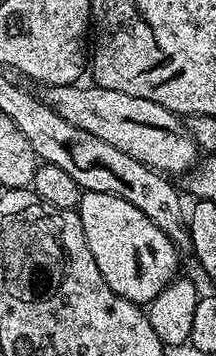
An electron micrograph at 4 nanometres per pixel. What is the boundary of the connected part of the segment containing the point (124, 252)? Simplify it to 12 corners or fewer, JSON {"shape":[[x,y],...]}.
{"shape":[[83,192],[89,252],[117,296],[146,304],[180,251],[141,208]]}

